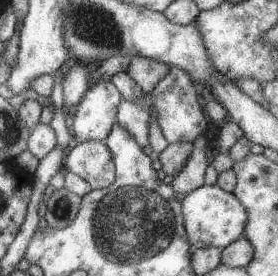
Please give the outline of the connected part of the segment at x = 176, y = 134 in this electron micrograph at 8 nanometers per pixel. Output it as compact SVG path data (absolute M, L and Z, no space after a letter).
M171 66L169 73L156 86L151 94L143 94L143 98L126 100L121 98L117 106L117 121L123 126L142 148L149 145L149 134L151 120L157 120L161 126L161 131L169 143L189 142L195 143L195 140L207 131L207 118L199 105L198 92L194 88L191 76L177 66Z

